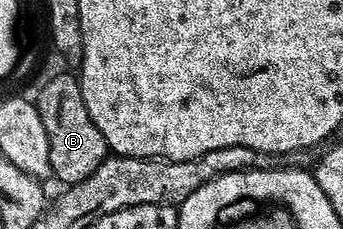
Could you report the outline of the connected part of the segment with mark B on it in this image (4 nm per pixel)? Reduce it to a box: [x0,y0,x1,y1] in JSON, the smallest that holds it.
[36,72,108,186]

